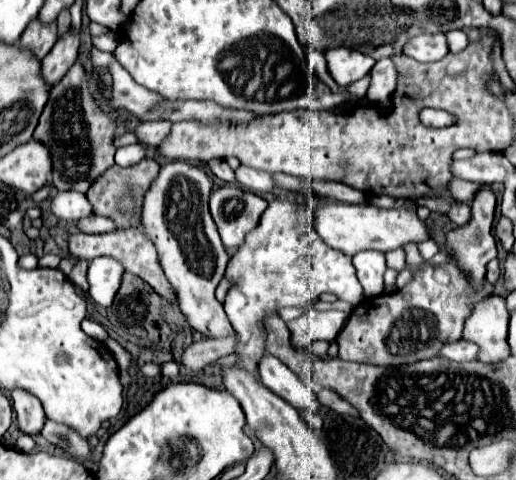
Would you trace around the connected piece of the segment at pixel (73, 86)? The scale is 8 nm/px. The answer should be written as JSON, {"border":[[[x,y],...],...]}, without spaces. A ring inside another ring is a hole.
{"border":[[[77,61],[61,79],[61,83],[53,85],[49,93],[49,101],[43,107],[39,125],[33,133],[33,139],[41,141],[51,151],[51,163],[53,163],[53,185],[59,191],[79,191],[87,193],[87,189],[93,185],[93,181],[109,169],[115,161],[115,123],[113,119],[101,111],[101,107],[95,105],[89,85],[85,79],[85,71],[81,63]]]}

